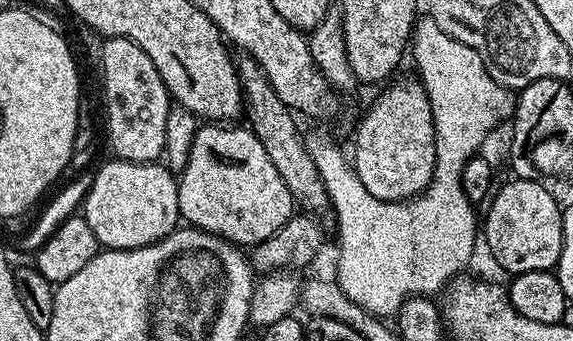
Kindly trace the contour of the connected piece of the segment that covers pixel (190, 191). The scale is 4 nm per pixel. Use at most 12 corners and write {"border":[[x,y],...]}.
{"border":[[246,125],[199,126],[187,224],[250,249],[296,204]]}

